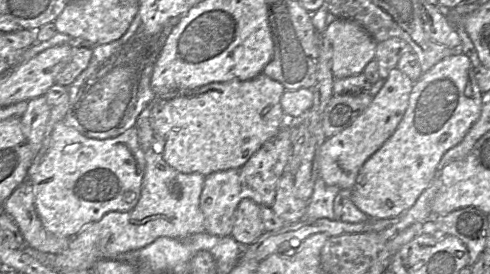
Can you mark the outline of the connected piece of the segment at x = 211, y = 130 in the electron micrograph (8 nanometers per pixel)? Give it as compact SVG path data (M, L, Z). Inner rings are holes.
M260 73L256 77L249 80L213 82L198 88L178 89L166 95L158 96L150 104L150 125L153 130L155 144L158 147L160 146L159 152L161 153L165 162L167 162L168 165L181 173L200 173L206 177L214 172L241 167L268 139L274 136L277 131L285 124L287 118L280 104L281 97L285 90L285 87L280 82Z

